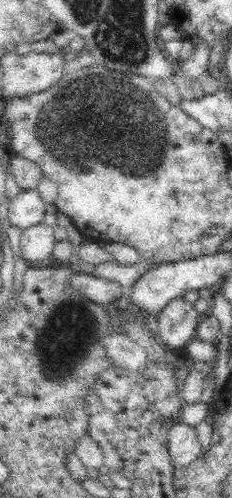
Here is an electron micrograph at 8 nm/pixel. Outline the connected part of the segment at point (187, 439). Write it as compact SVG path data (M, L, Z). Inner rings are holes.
M183 422L175 423L168 436L172 470L181 470L202 456L197 429Z

